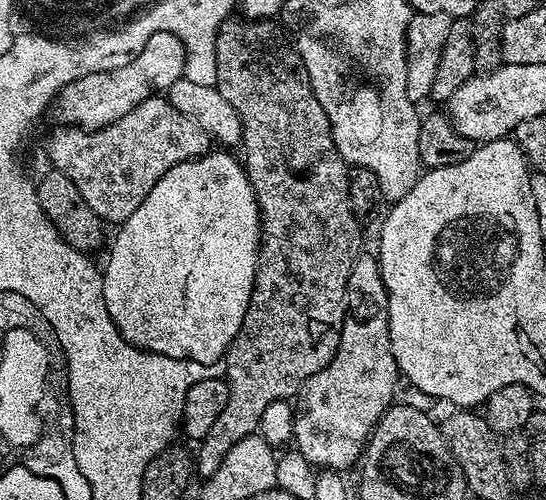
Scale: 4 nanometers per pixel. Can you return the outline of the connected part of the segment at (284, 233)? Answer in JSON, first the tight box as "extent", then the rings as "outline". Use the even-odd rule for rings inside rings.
{"extent":[193,18,363,478],"outline":[[[237,18],[237,26],[233,26],[233,30],[229,30],[229,38],[223,38],[223,42],[227,46],[217,46],[217,82],[215,83],[215,89],[219,91],[221,98],[227,99],[229,106],[233,106],[233,110],[237,110],[237,114],[243,123],[243,143],[241,145],[243,156],[241,155],[241,160],[246,167],[247,177],[251,183],[255,200],[259,204],[261,239],[259,241],[259,264],[255,268],[255,285],[249,298],[249,306],[245,310],[241,330],[237,330],[233,342],[227,347],[225,357],[227,375],[225,379],[229,390],[229,398],[225,402],[225,410],[221,410],[217,422],[213,422],[209,434],[205,434],[205,438],[198,441],[199,456],[197,452],[193,460],[194,471],[198,475],[200,472],[200,477],[203,478],[211,476],[213,470],[217,470],[217,466],[223,464],[225,454],[229,454],[229,450],[233,450],[233,446],[237,442],[241,442],[241,438],[254,436],[259,432],[262,415],[271,402],[277,402],[278,400],[290,401],[292,398],[298,397],[300,390],[303,389],[304,382],[309,378],[313,378],[313,374],[317,374],[317,370],[324,368],[335,357],[337,346],[341,342],[341,330],[347,313],[349,274],[353,274],[353,266],[361,254],[362,248],[359,247],[363,244],[363,232],[359,229],[362,228],[361,222],[355,217],[355,211],[349,198],[349,165],[333,142],[331,123],[325,114],[325,110],[321,110],[321,102],[317,102],[317,94],[313,94],[309,74],[305,70],[305,62],[300,58],[299,54],[291,54],[291,51],[295,48],[294,43],[285,35],[284,29],[280,25],[278,27],[275,23],[276,21],[271,18],[265,20]],[[275,38],[277,38],[277,46],[267,46]]]}

